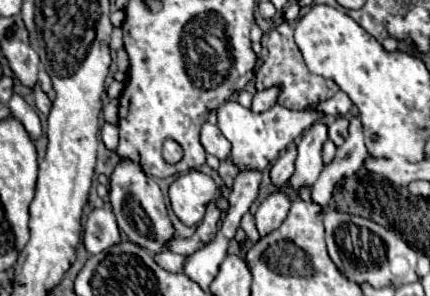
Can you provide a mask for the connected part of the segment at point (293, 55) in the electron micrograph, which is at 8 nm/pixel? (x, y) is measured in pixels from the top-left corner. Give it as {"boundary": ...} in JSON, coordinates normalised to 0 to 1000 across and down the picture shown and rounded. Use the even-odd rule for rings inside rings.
{"boundary":[[[658,74],[649,81],[644,95],[635,95],[626,108],[626,189],[621,203],[612,209],[612,223],[602,230],[598,243],[598,264],[593,264],[593,291],[598,304],[616,304],[616,297],[630,297],[630,291],[649,291],[653,311],[644,324],[644,351],[663,358],[663,365],[719,365],[737,345],[751,345],[760,331],[770,331],[788,291],[770,270],[756,270],[751,257],[733,257],[714,236],[709,209],[705,209],[705,189],[681,135],[681,95],[672,74]]]}

